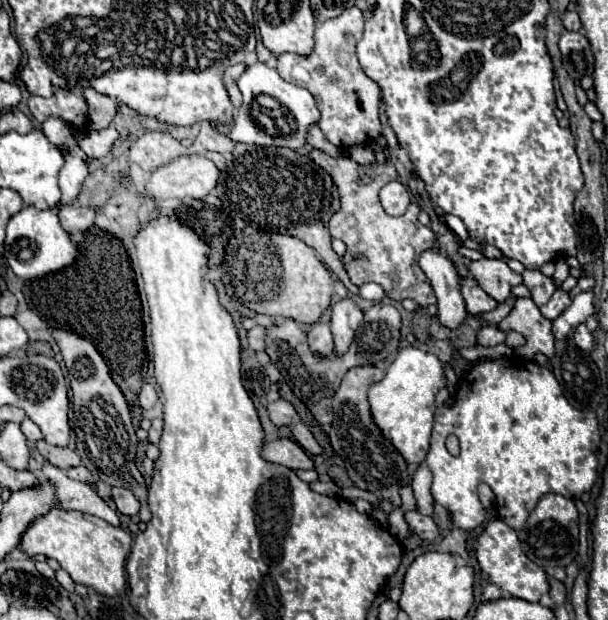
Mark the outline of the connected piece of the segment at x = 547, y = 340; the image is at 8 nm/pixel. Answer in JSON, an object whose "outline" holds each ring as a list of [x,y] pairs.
{"outline":[[[517,297],[511,313],[497,327],[501,331],[513,329],[525,337],[525,345],[515,349],[525,359],[533,359],[537,353],[543,353],[547,357],[555,355],[551,321],[543,319],[537,305],[529,297]]]}

